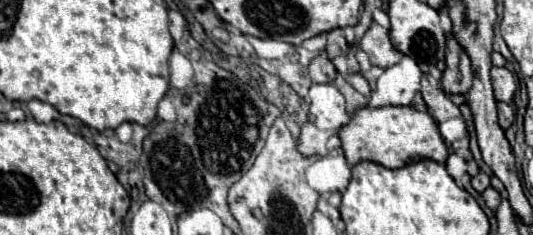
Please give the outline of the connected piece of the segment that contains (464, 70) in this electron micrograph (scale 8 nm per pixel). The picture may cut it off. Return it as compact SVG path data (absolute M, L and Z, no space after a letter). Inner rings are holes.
M447 34L447 52L445 52L447 70L443 72L441 84L449 94L466 95L471 88L471 62L467 62L467 54L459 50L457 42L451 42L451 34Z

